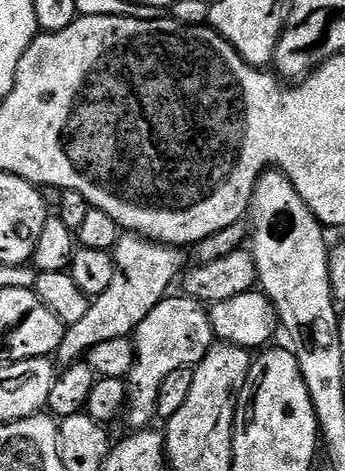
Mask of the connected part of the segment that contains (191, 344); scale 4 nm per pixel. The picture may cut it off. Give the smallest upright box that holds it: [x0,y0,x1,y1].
[124,296,215,431]

